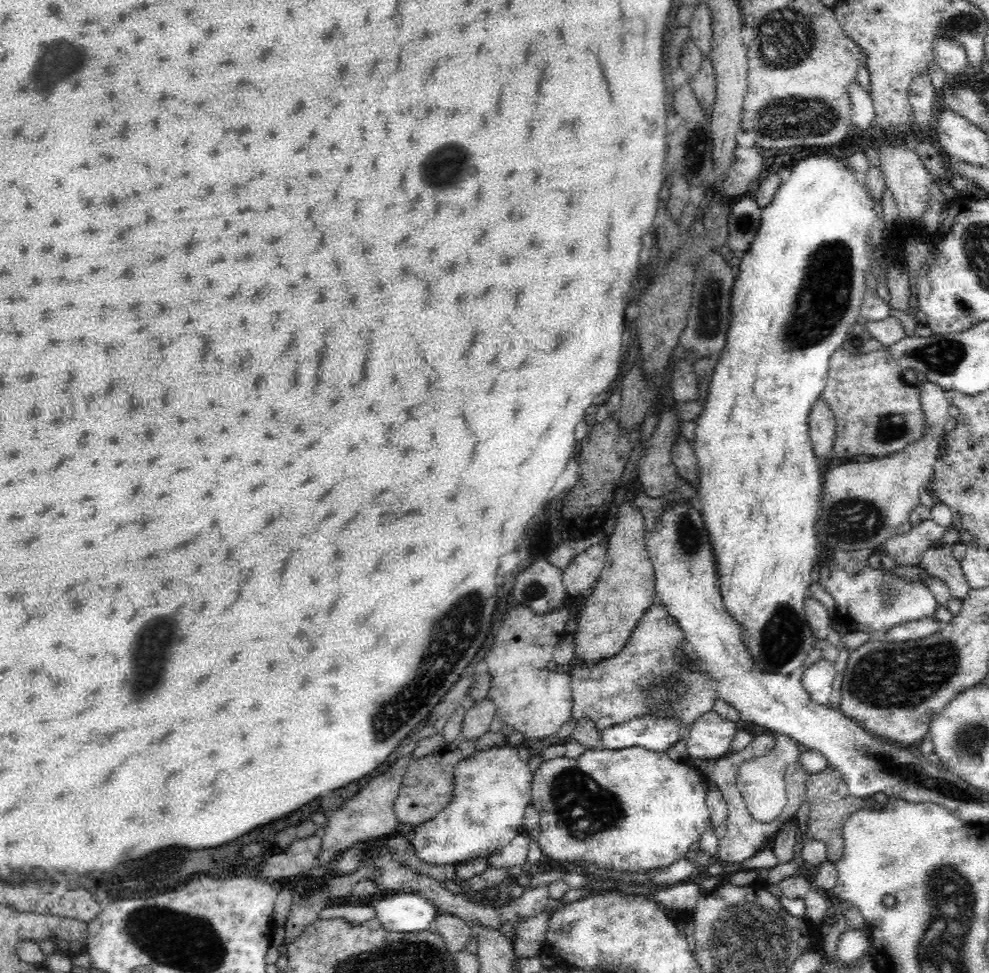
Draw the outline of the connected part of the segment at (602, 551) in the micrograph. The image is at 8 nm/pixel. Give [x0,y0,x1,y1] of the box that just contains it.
[564,544,608,596]

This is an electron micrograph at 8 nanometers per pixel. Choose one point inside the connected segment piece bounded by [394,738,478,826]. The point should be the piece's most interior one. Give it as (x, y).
(427, 789)

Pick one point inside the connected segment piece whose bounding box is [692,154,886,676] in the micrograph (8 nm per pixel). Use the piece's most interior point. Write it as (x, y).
(801, 283)

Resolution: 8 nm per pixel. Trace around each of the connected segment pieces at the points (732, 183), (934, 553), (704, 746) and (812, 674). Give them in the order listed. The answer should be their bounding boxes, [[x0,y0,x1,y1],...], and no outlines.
[[722,146,762,196],[920,544,970,602],[686,712,738,758],[802,658,838,706]]

